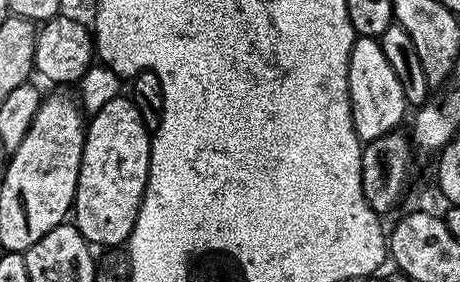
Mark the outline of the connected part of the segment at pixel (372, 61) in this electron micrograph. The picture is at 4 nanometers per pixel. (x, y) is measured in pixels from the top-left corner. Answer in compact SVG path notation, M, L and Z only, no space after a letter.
M357 37L351 47L349 70L349 106L353 116L353 126L357 138L362 143L379 139L385 133L392 133L405 117L407 102L403 95L403 87L399 87L399 78L395 75L387 55L383 55L380 40L375 37Z

